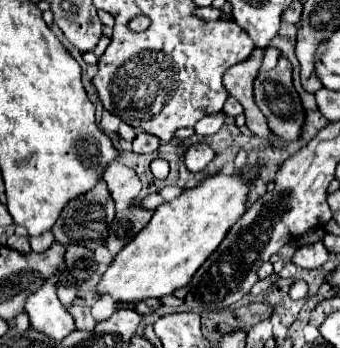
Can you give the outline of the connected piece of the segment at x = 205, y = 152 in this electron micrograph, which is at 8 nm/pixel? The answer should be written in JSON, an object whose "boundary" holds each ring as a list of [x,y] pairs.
{"boundary":[[[195,143],[195,145],[191,145],[189,149],[187,149],[187,153],[185,153],[185,165],[187,165],[187,169],[191,171],[191,173],[199,173],[199,171],[203,171],[207,165],[209,165],[209,161],[215,157],[215,151],[209,147],[209,145],[205,145],[205,143]]]}

